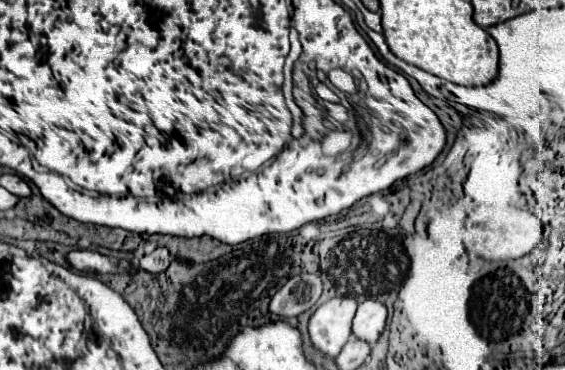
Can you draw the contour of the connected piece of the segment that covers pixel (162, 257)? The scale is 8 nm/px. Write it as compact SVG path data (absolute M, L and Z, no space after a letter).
M157 248L157 250L153 250L151 254L145 254L145 256L139 260L139 266L141 266L141 270L159 274L159 272L165 272L165 270L167 270L169 262L171 262L169 250L167 250L167 248Z

